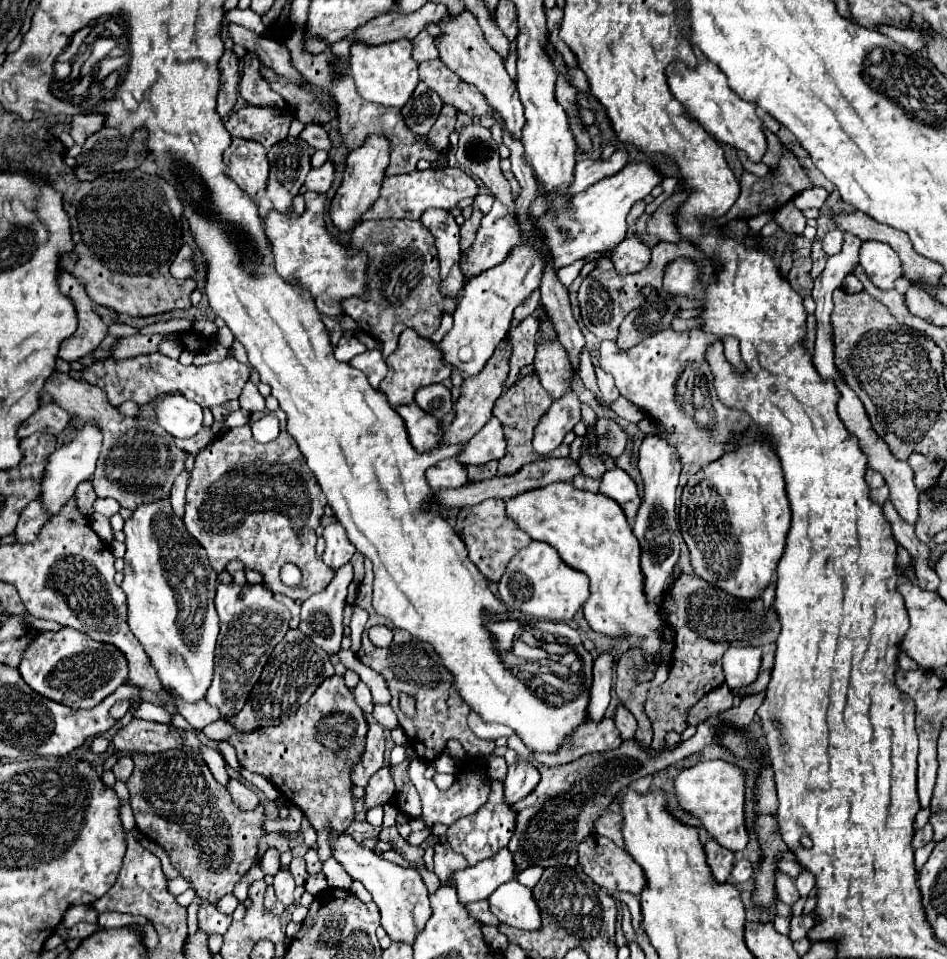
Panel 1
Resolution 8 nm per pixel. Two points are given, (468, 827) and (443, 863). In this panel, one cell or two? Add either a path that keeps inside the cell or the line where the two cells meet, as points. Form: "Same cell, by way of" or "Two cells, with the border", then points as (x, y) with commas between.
Two cells, with the border (439, 842), (445, 845), (446, 849), (451, 849), (463, 855), (469, 866)

